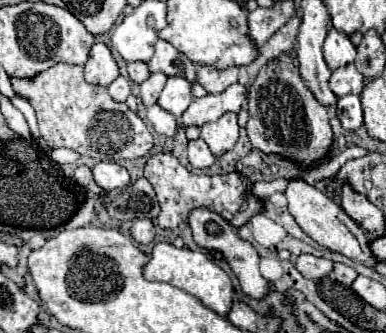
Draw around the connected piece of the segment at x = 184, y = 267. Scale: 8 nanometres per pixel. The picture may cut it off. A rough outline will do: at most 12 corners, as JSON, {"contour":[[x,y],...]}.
{"contour":[[160,242],[146,280],[228,316],[234,288],[204,252]]}

